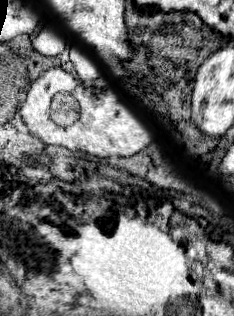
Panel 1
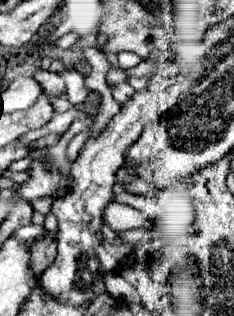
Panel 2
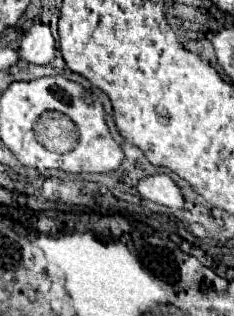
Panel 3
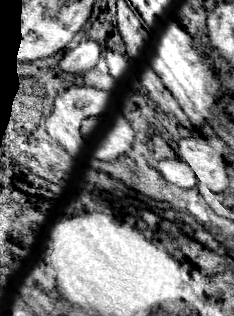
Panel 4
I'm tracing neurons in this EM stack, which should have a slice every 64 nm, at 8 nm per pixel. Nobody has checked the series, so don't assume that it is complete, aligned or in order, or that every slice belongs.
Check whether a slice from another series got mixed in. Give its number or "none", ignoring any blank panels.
2

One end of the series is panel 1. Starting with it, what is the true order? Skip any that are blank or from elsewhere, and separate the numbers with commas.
1, 4, 3

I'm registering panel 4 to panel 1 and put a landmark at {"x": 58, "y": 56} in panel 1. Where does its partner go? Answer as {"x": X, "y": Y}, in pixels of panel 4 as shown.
{"x": 94, "y": 74}

